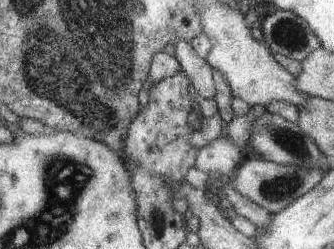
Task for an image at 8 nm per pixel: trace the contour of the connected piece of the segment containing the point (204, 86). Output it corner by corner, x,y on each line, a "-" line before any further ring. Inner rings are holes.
176,40
176,59
180,63
189,82
194,87
193,93
206,100
215,99
216,88
213,78
213,69
206,59
202,59
186,40

